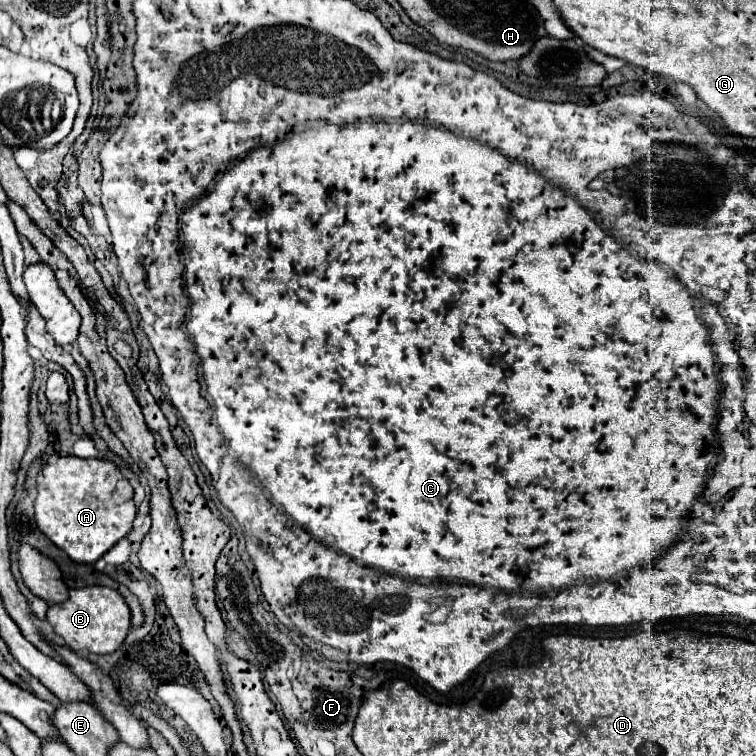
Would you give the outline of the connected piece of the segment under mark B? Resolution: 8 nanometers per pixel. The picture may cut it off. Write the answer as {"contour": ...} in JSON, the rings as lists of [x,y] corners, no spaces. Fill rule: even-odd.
{"contour":[[[85,586],[79,590],[69,590],[69,600],[53,604],[47,612],[47,620],[53,626],[55,634],[61,636],[71,650],[113,654],[127,636],[131,624],[131,612],[125,598],[117,590],[105,586]]]}

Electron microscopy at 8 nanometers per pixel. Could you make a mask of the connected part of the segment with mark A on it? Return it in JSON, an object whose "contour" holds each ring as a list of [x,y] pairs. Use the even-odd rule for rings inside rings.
{"contour":[[[65,456],[43,468],[35,500],[37,528],[77,564],[93,564],[131,530],[137,508],[127,478],[107,460]]]}

